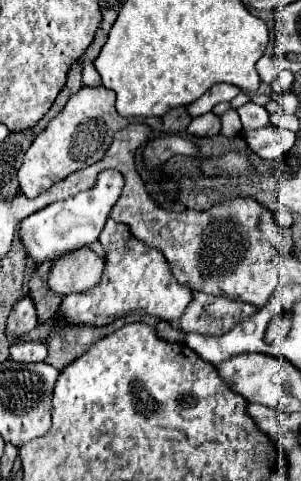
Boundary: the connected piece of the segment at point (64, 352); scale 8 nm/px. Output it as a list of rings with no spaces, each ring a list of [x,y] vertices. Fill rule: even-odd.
[[[113,324],[111,326],[103,326],[103,328],[81,326],[81,328],[63,328],[63,330],[57,330],[47,340],[49,356],[45,358],[45,362],[51,364],[51,366],[55,366],[57,370],[63,370],[73,360],[77,360],[79,356],[83,356],[91,344],[95,344],[97,340],[105,338],[111,332],[113,332]]]

